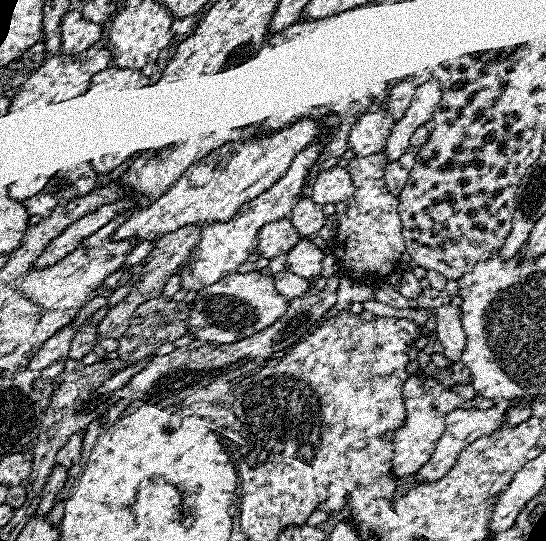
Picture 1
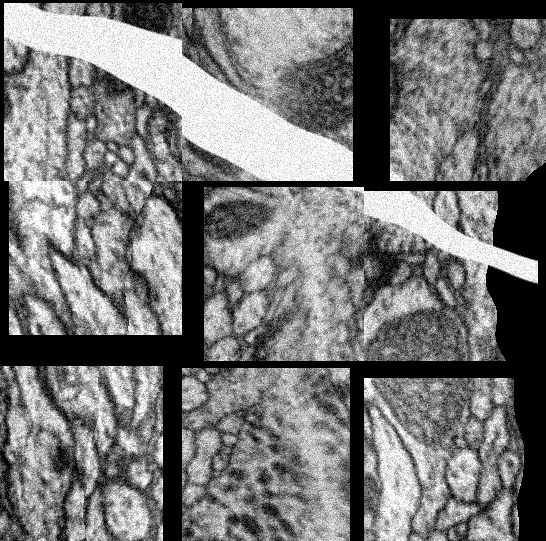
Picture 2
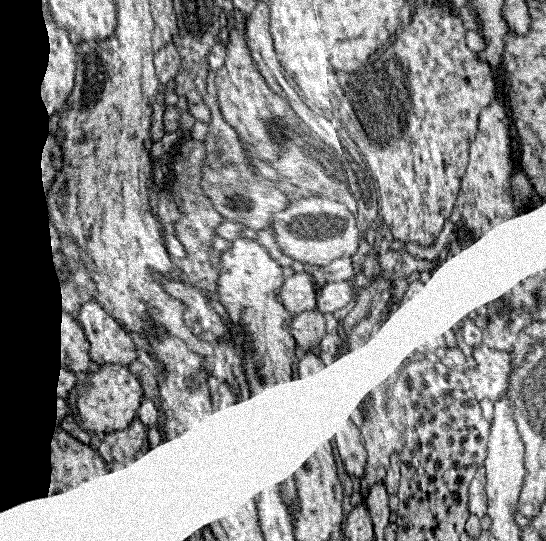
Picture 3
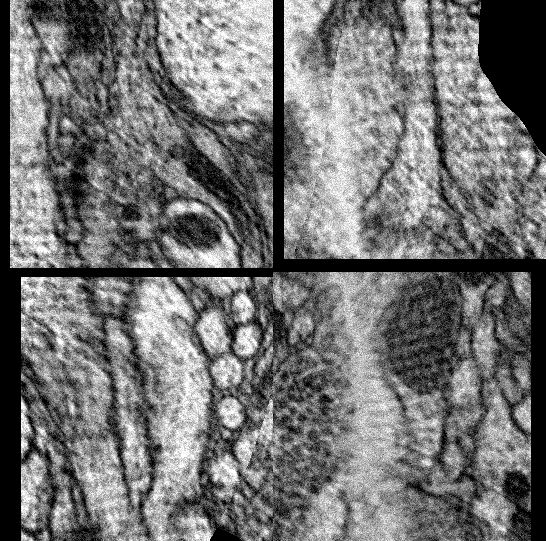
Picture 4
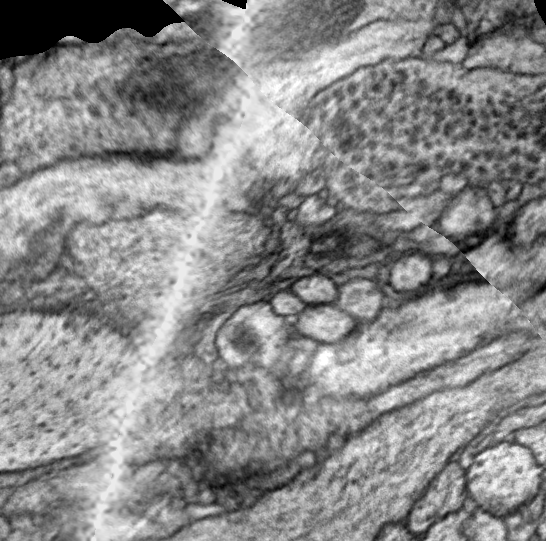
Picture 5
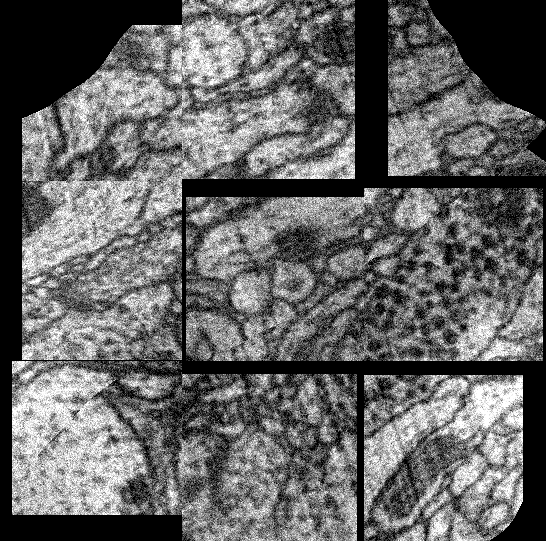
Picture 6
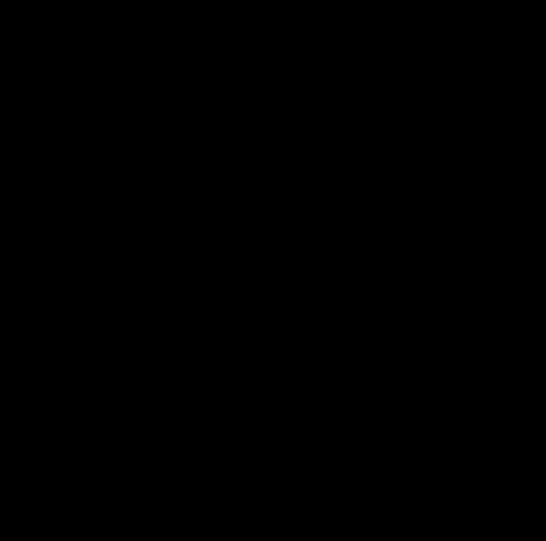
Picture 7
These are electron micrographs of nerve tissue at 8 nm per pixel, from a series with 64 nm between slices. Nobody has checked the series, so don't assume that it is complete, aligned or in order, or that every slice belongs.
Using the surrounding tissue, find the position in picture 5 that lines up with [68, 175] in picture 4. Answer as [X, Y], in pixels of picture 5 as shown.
[249, 485]

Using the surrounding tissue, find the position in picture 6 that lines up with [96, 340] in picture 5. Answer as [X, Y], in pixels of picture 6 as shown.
[126, 474]

